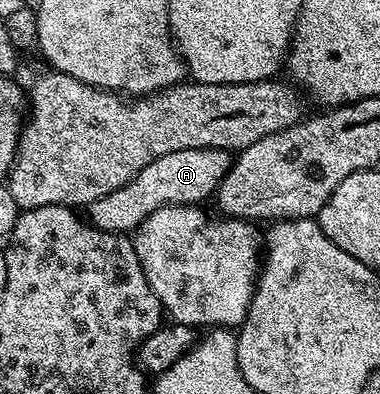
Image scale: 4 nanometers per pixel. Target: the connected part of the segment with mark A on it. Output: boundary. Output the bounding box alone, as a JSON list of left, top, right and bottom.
[89,149,233,234]

